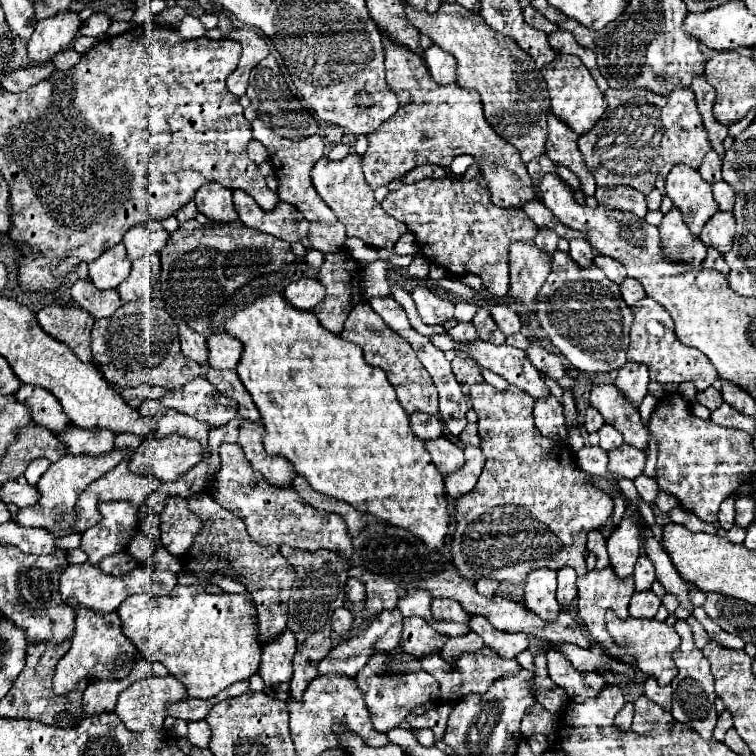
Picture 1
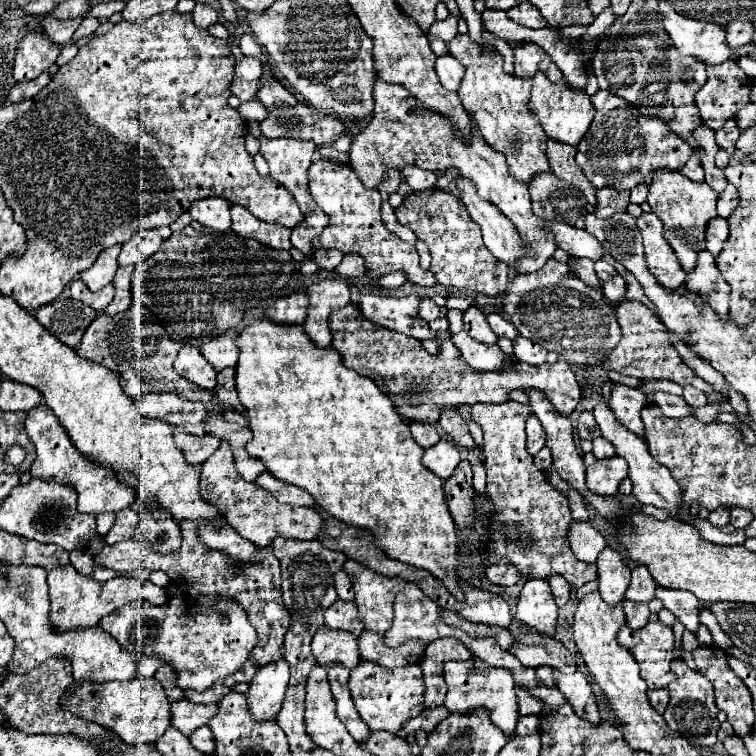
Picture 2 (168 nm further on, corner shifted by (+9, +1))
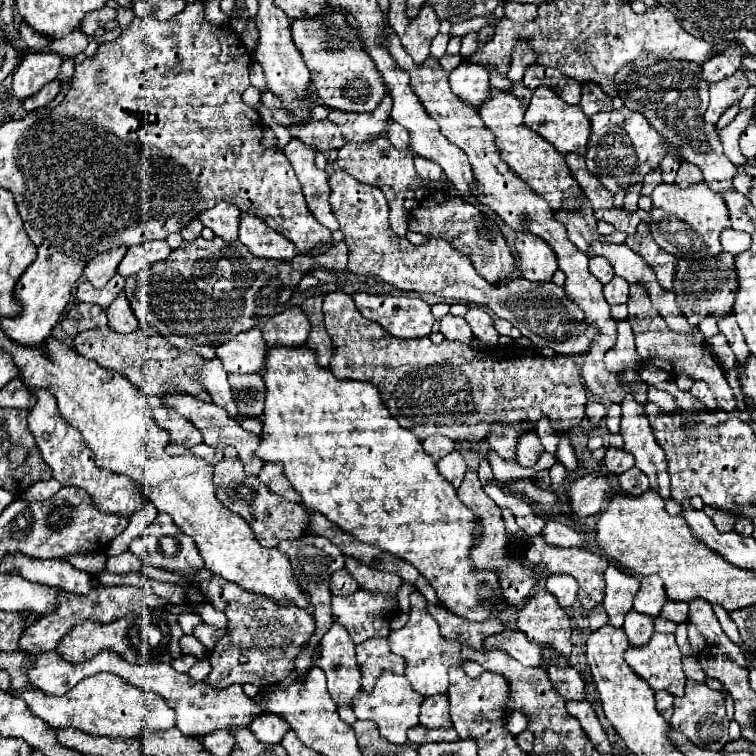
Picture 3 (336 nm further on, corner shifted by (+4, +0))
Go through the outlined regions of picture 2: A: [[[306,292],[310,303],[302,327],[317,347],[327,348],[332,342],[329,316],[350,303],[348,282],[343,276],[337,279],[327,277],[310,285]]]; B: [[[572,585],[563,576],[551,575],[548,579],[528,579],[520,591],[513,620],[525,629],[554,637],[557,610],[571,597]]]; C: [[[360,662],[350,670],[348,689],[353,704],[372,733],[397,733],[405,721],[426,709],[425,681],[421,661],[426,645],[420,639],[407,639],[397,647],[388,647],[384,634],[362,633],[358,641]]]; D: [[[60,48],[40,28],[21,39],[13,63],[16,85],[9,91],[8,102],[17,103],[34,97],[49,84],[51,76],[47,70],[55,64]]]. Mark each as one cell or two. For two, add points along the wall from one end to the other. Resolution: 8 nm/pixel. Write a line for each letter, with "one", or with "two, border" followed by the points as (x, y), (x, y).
A: one
B: two, border (548, 579), (554, 603), (558, 607)
C: two, border (361, 659), (373, 660), (378, 664), (391, 668), (412, 663), (419, 664)
D: two, border (46, 72), (41, 72), (30, 80), (16, 82)

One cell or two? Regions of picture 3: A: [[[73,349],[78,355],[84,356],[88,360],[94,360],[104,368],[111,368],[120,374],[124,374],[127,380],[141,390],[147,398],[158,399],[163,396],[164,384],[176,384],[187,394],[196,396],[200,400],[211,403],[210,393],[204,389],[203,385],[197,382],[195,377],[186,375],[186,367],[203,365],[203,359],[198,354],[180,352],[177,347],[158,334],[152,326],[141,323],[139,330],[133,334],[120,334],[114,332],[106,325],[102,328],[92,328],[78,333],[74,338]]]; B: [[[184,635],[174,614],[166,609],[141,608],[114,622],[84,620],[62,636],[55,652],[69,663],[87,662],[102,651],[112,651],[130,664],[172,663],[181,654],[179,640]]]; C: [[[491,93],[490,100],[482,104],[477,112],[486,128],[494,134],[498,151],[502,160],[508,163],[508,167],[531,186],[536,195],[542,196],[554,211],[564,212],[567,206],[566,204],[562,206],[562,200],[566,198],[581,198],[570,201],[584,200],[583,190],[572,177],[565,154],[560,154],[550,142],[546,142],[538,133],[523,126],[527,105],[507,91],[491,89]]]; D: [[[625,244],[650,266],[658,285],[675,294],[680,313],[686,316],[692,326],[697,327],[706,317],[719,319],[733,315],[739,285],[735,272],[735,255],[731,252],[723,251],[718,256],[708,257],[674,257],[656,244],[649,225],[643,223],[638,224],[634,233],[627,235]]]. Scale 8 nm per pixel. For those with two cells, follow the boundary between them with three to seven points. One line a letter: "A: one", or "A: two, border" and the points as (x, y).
A: one
B: one
C: one
D: two, border (675, 257), (676, 272), (673, 277), (671, 290)

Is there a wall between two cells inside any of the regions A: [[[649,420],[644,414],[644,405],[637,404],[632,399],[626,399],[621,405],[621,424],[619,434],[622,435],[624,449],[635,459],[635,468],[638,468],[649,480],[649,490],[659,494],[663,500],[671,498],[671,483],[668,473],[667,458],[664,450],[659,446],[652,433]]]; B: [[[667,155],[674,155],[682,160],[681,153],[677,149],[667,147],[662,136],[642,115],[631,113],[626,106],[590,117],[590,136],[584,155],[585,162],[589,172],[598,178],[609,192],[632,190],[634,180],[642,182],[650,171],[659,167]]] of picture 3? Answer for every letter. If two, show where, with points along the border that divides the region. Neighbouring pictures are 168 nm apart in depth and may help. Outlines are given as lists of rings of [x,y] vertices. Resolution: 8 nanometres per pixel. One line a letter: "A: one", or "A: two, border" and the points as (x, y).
A: one
B: one

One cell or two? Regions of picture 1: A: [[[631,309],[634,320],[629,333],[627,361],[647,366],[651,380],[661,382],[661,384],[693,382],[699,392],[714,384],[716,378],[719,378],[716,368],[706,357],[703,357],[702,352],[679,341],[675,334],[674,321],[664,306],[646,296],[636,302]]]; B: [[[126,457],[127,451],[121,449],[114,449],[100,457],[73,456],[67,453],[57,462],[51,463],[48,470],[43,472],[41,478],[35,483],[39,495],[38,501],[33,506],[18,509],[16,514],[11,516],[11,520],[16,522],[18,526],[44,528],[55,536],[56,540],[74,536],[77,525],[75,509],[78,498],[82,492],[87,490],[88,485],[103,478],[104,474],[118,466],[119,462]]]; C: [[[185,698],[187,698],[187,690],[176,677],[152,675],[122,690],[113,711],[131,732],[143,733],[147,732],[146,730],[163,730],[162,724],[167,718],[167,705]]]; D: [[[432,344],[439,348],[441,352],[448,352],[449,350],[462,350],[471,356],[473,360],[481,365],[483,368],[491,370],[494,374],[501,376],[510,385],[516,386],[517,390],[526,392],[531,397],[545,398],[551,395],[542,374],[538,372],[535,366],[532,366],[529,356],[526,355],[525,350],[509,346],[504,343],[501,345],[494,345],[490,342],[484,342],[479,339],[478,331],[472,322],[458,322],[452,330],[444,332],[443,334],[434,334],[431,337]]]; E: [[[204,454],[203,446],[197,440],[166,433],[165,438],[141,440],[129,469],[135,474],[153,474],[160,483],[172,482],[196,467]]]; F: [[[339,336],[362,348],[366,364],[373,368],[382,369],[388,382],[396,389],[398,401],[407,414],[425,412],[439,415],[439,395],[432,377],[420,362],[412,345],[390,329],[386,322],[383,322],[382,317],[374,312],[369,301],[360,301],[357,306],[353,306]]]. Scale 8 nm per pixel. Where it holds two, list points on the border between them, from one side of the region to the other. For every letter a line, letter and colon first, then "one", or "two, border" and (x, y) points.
A: one
B: one
C: one
D: two, border (447, 332), (455, 340), (467, 343), (472, 343), (478, 339)
E: one
F: one

